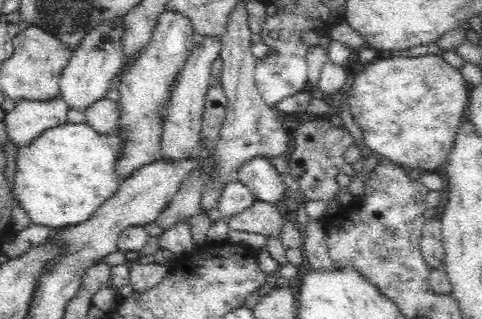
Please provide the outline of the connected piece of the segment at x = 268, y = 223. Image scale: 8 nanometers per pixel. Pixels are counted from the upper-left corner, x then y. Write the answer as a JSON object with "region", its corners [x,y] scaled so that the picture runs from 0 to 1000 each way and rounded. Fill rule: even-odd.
{"region":[[[531,621],[517,655],[469,690],[479,721],[537,730],[550,743],[581,746],[591,718],[587,649]]]}

